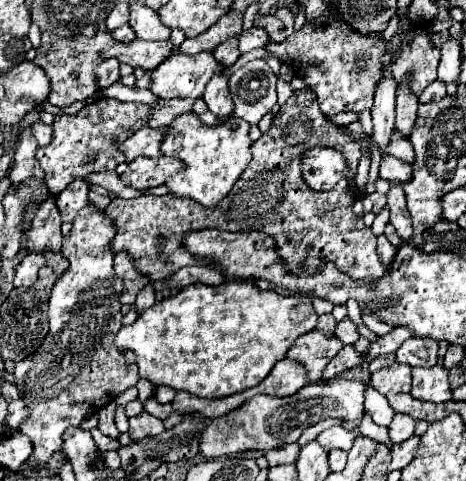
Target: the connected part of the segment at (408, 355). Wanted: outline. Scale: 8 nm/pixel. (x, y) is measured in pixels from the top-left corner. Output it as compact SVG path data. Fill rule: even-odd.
M412 337L402 343L402 347L396 351L396 361L406 365L420 365L420 367L432 367L438 363L438 341L434 339L422 339Z

